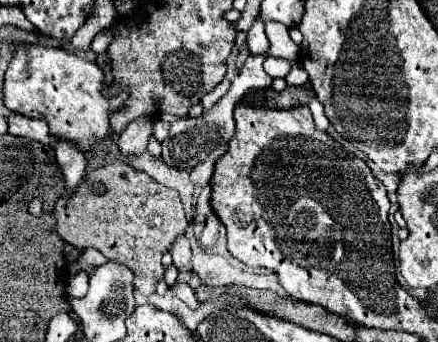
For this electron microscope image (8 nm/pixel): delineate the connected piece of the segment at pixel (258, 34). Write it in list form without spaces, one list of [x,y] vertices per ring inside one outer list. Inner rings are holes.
[[[256,19],[252,29],[248,31],[246,45],[252,55],[264,55],[268,51],[268,43],[264,43],[264,19]]]

